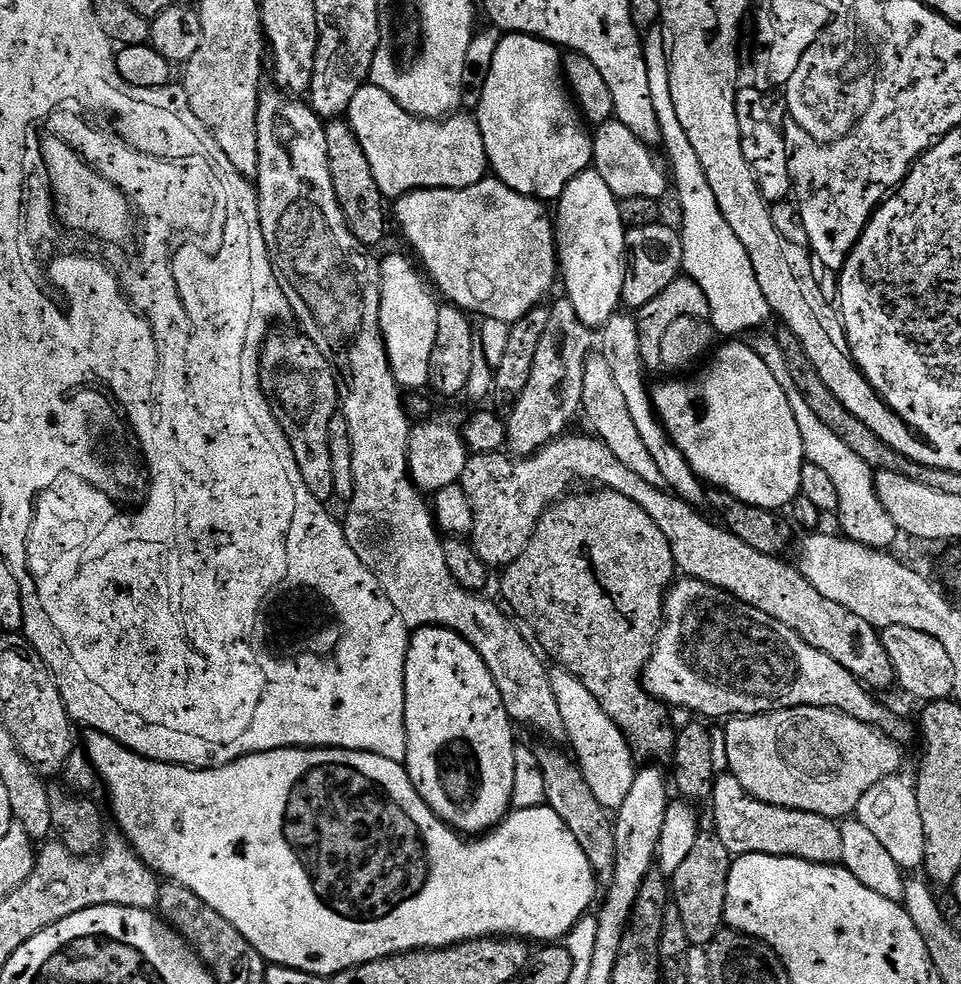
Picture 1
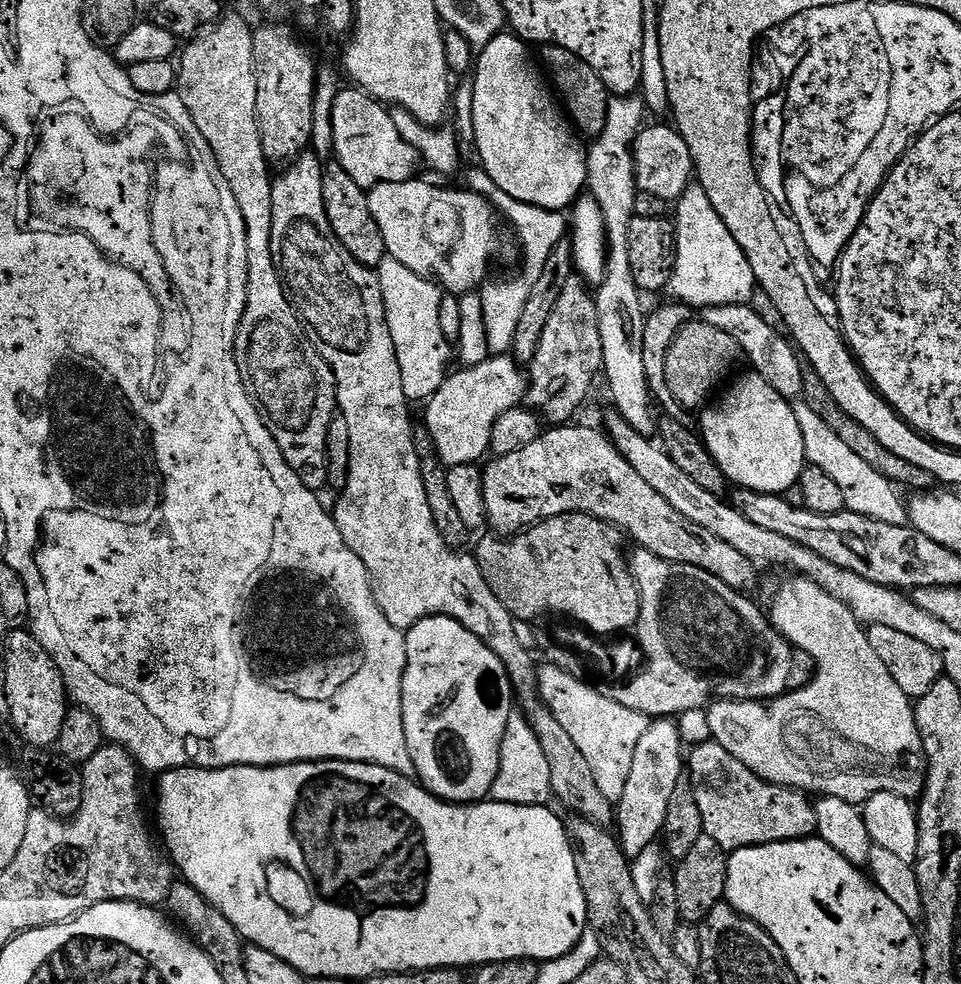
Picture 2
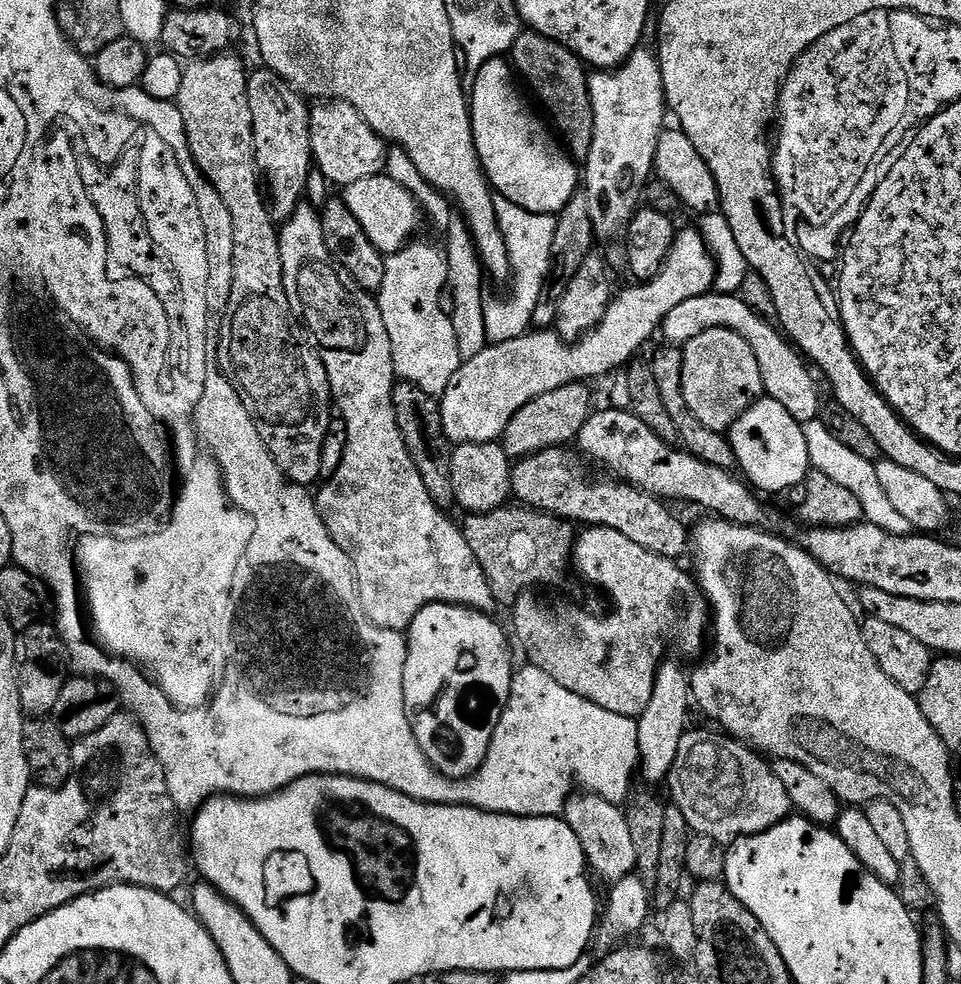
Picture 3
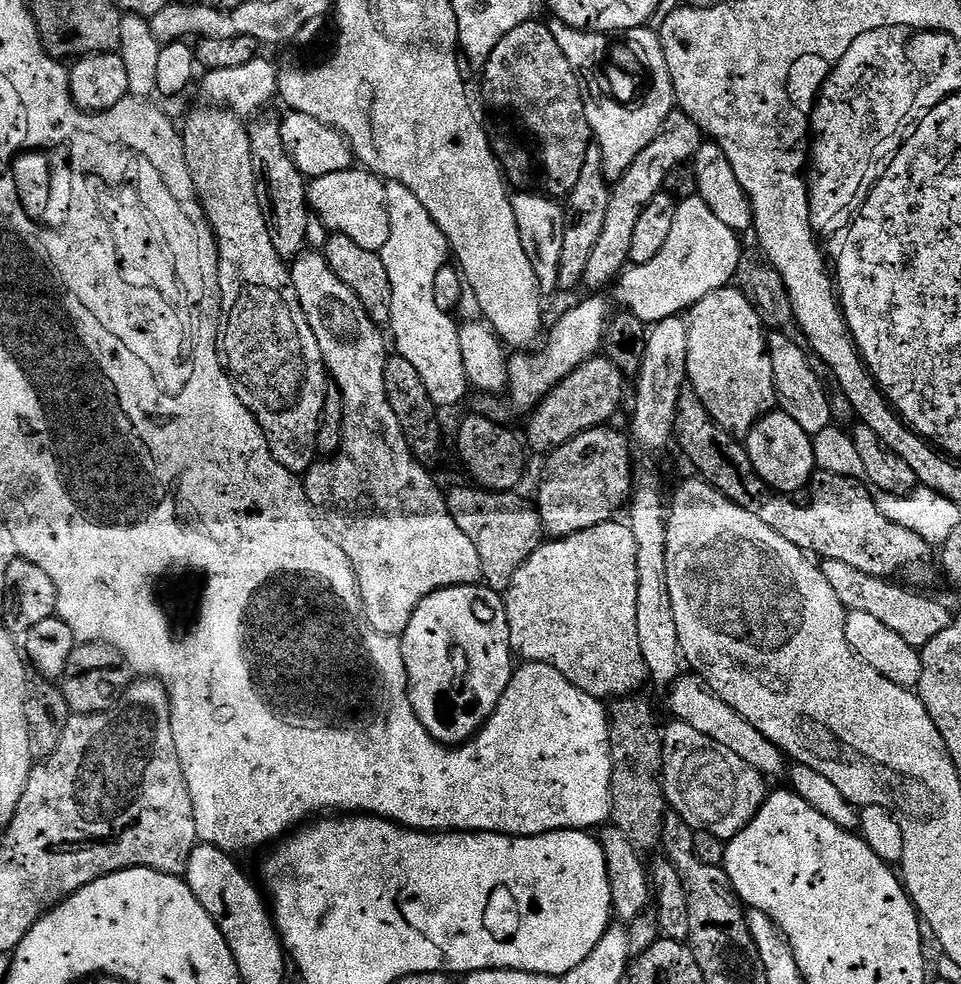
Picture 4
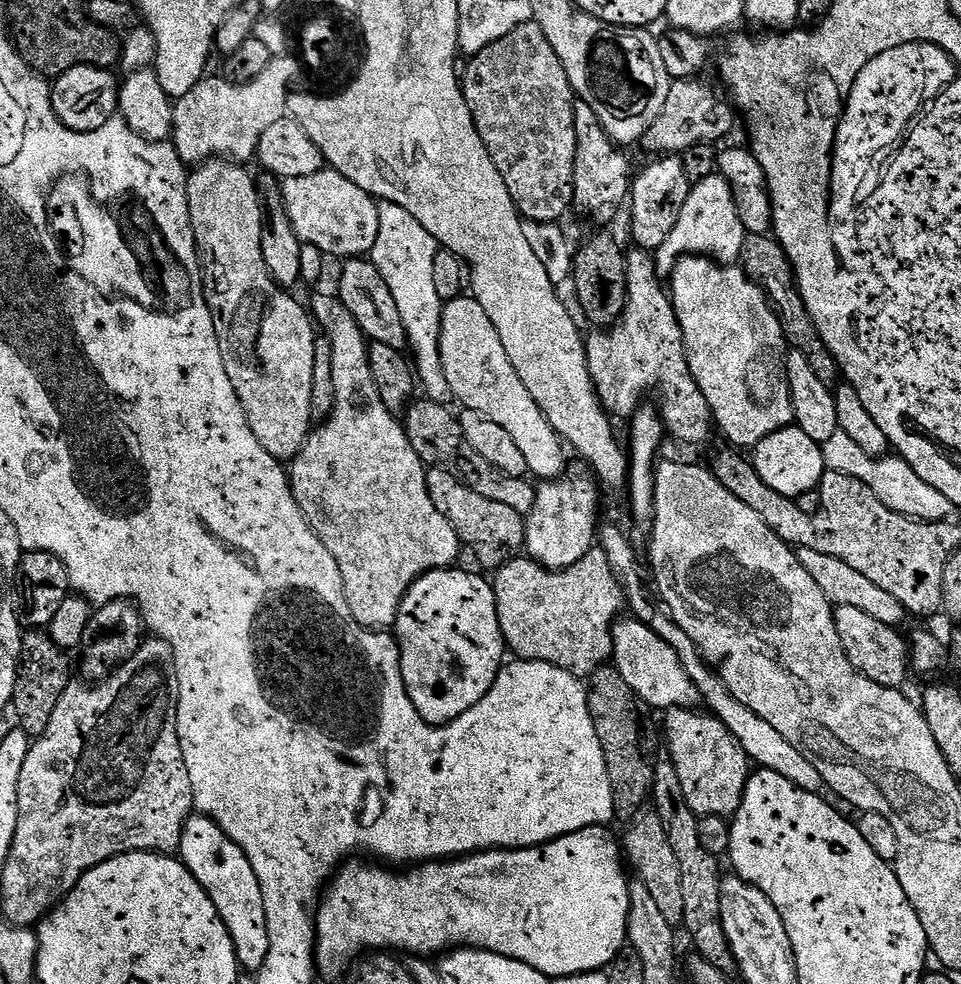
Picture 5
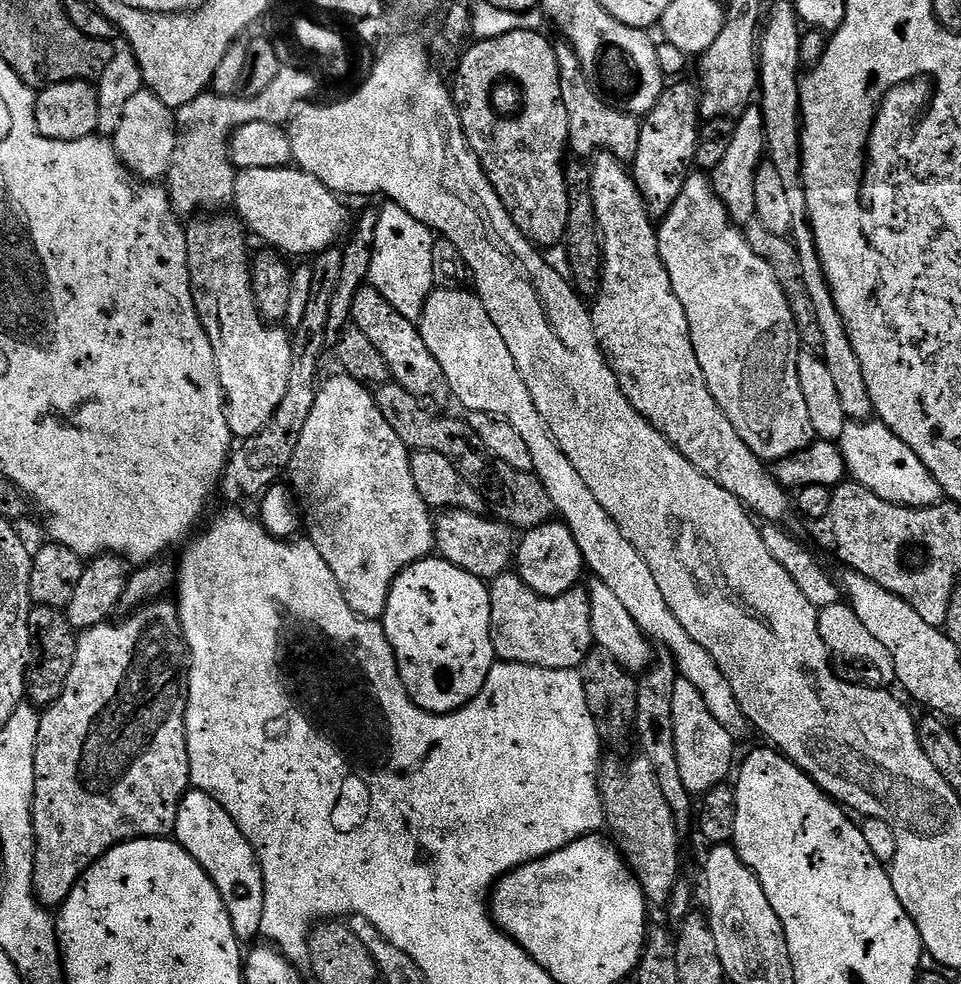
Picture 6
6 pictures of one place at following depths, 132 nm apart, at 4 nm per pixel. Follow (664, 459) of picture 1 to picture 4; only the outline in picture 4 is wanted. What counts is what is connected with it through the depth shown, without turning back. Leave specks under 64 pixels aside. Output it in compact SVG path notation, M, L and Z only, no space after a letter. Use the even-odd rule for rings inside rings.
M557 19L551 21L550 27L562 54L566 54L580 79L586 122L590 122L594 147L602 154L604 177L609 182L618 181L630 170L634 158L654 142L676 104L660 33L653 29L651 32L648 26L615 34L583 32L567 28Z

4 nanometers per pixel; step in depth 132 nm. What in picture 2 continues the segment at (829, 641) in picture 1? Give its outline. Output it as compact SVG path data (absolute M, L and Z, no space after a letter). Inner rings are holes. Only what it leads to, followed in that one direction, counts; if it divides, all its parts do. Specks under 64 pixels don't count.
M549 427L541 431L540 436L534 438L534 442L530 442L530 446L526 446L523 450L514 450L514 454L489 459L483 465L487 527L495 535L501 538L519 536L541 520L549 520L571 512L581 512L587 516L605 520L607 524L613 524L631 539L633 536L639 547L650 550L650 554L658 558L669 560L672 564L698 566L706 570L706 574L714 574L714 578L726 582L726 586L737 590L748 590L748 587L756 580L757 565L747 560L742 554L738 554L734 546L722 542L722 538L710 534L710 530L702 530L702 526L697 526L696 523L690 522L690 518L678 514L678 510L674 510L674 506L670 506L670 502L666 502L666 498L662 498L658 490L653 490L634 471L634 466L630 466L630 462L622 458L620 451L612 445L611 439L599 427L598 429L572 427Z

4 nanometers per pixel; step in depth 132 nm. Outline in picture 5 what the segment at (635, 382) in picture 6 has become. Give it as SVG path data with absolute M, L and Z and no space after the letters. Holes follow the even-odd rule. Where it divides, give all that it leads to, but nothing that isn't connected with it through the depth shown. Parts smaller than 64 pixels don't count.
M632 250L632 252L629 251L627 253L626 259L628 261L628 301L624 307L624 312L622 315L620 315L619 320L617 320L616 323L611 325L611 327L609 327L607 330L592 330L592 333L587 333L584 341L584 349L588 352L588 369L590 370L590 378L592 379L593 386L596 387L596 393L600 399L600 405L604 408L605 412L611 414L613 417L631 417L632 413L645 403L644 395L646 395L656 383L660 383L660 404L658 403L658 411L664 418L664 427L667 435L671 437L671 439L673 436L674 439L681 440L681 442L684 444L704 444L708 440L708 435L710 435L711 432L714 432L712 411L706 402L706 398L702 394L702 390L698 386L698 382L694 382L694 378L690 374L688 355L684 349L684 335L682 334L680 323L676 317L676 311L672 305L672 297L669 289L665 287L665 285L664 288L662 285L660 285L663 283L661 277L656 275L656 261L651 255L649 255L649 253L643 250Z

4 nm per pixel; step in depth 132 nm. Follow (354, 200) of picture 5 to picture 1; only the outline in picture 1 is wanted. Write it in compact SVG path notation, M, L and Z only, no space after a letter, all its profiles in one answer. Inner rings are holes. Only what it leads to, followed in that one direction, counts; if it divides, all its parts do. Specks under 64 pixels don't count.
M485 178L462 190L427 188L407 192L395 201L394 208L396 224L420 255L427 279L434 288L436 283L435 291L441 297L444 295L449 305L456 305L464 313L477 312L480 318L498 319L511 326L518 318L530 314L530 310L541 307L544 295L551 290L552 283L557 283L556 234L549 209L547 212L541 201L510 190L500 180Z

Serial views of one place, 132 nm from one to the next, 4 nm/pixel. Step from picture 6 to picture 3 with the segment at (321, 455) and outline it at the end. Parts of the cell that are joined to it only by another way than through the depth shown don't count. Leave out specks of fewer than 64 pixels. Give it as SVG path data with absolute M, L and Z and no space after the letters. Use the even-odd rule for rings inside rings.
M307 202L300 203L294 210L294 214L290 214L290 218L284 224L279 225L278 231L280 233L284 289L288 295L288 301L297 320L304 325L316 353L320 356L320 361L326 366L326 374L332 387L332 399L348 429L348 441L346 442L346 450L342 454L342 466L338 466L336 473L327 477L326 482L319 485L319 488L321 487L320 493L317 491L314 496L316 509L330 534L330 538L334 538L334 542L347 554L352 565L356 567L356 585L360 591L362 610L366 610L366 618L370 618L370 622L374 622L374 626L382 626L386 630L394 630L395 632L404 632L414 622L418 610L431 604L460 604L464 608L474 608L477 612L491 613L497 607L496 599L490 590L490 582L486 582L486 574L482 574L482 566L478 566L478 558L474 558L474 550L470 550L470 545L466 542L463 527L457 521L455 524L448 517L449 513L441 510L434 502L434 498L430 498L430 493L426 491L426 486L422 483L422 474L418 474L418 466L414 466L414 462L406 450L406 442L398 430L398 422L394 418L394 406L392 405L392 387L398 382L398 377L394 370L390 334L386 334L386 322L382 322L382 310L377 297L373 293L362 290L362 286L358 286L358 282L354 282L354 278L350 278L348 271L336 261L334 254L330 254L330 246L326 246L326 238L322 238L320 213Z

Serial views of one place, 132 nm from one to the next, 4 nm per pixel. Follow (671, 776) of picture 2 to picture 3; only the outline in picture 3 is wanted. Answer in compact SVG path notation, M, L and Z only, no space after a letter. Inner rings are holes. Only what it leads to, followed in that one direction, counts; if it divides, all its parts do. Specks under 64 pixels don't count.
M668 660L656 669L656 681L650 694L646 710L636 720L638 726L638 746L640 747L639 775L650 783L667 781L678 754L678 742L682 742L690 708L690 676L676 660Z

